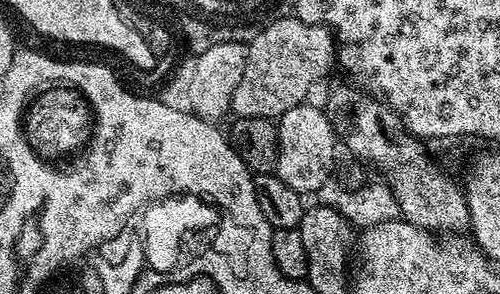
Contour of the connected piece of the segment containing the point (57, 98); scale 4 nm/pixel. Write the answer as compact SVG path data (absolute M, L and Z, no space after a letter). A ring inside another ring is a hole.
M55 85L42 90L29 105L26 117L24 113L24 136L39 157L66 159L86 148L92 136L92 110L90 102L79 89L69 85Z

